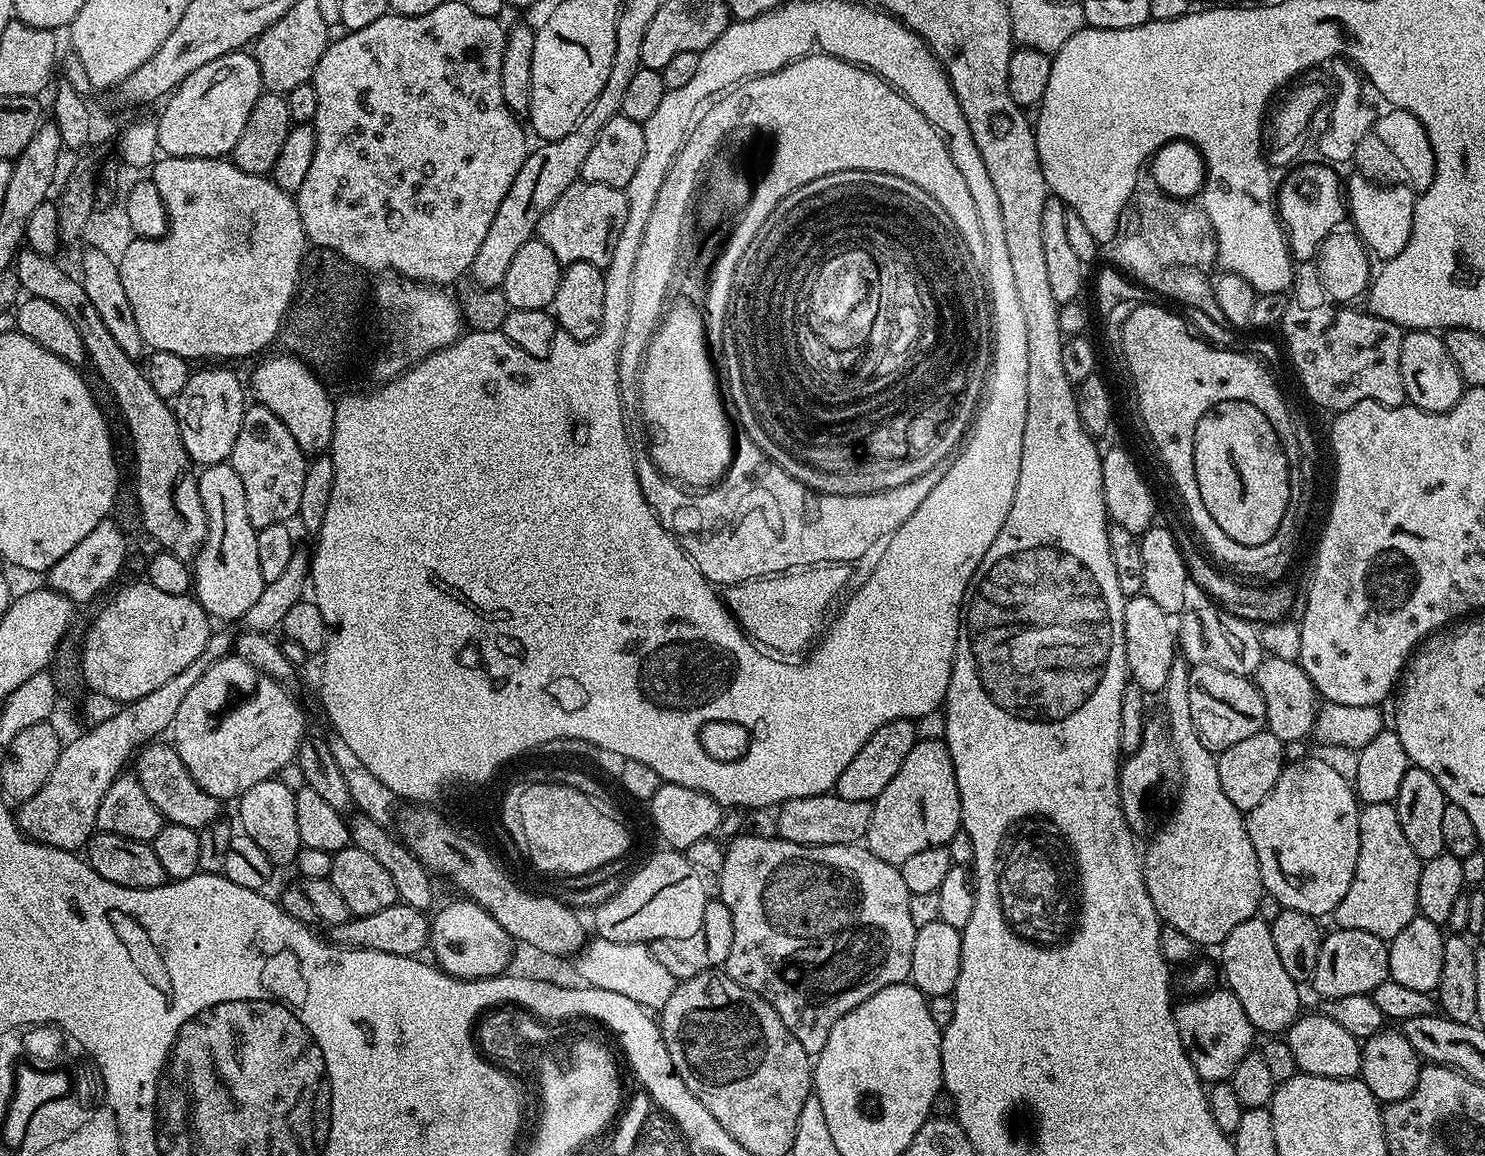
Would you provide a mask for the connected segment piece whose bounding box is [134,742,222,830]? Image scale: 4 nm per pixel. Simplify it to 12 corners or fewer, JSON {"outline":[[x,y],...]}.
{"outline":[[171,743],[141,747],[134,775],[169,824],[197,830],[221,801],[190,778]]}

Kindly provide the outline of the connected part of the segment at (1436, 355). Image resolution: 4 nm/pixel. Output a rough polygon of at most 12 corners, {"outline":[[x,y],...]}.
{"outline":[[1408,330],[1400,351],[1407,403],[1449,412],[1465,382],[1443,335]]}

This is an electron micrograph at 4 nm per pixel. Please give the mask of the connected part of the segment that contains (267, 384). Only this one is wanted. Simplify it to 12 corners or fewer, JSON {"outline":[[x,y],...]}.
{"outline":[[295,355],[252,376],[255,399],[305,457],[332,446],[333,397]]}

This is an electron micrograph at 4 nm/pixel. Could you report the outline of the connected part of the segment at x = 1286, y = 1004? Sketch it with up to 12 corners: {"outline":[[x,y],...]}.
{"outline":[[1238,922],[1219,945],[1222,980],[1257,1033],[1299,1020],[1301,985],[1272,926]]}

